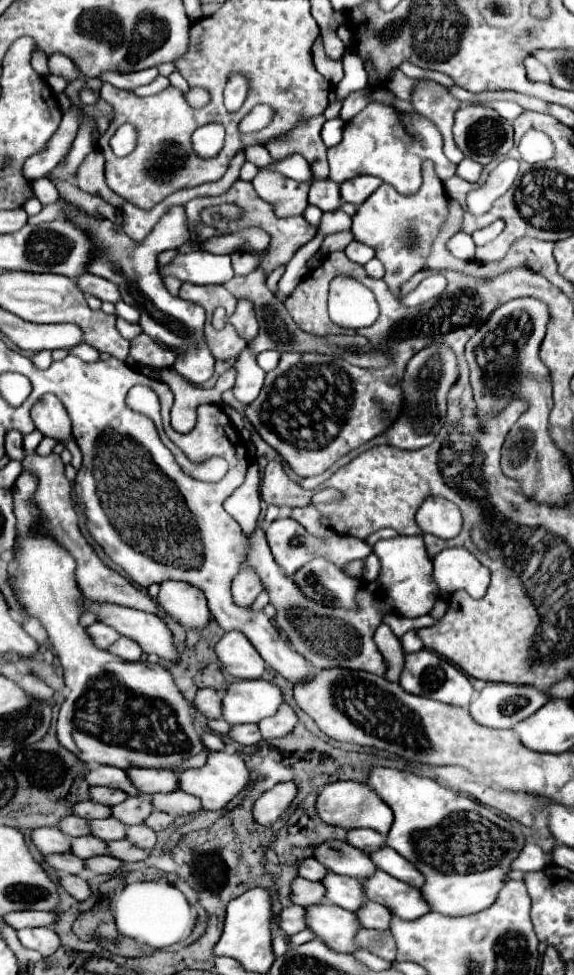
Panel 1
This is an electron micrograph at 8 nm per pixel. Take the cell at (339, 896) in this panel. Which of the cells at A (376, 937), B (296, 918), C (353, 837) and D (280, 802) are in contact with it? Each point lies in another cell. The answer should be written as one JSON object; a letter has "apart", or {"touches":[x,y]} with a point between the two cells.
{"A":"apart","B":"apart","C":"apart","D":"apart"}

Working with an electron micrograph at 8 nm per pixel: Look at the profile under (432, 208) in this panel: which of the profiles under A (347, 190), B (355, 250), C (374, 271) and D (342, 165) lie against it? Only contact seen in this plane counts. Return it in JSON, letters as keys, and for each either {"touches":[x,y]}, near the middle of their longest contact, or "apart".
{"A":{"touches":[372,195]},"B":{"touches":[367,244]},"C":{"touches":[382,264]},"D":{"touches":[421,179]}}

